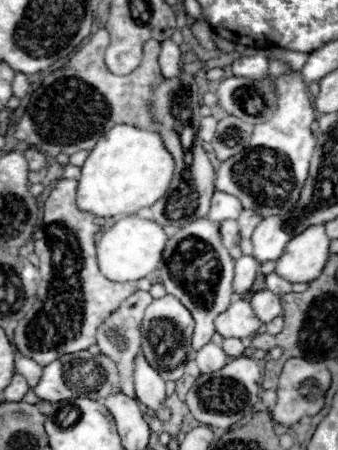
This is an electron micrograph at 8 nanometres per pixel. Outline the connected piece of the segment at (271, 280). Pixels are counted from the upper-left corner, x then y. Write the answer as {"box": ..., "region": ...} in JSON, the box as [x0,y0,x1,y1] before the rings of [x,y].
{"box":[266,274,292,294],"region":[[[268,274],[268,276],[266,276],[266,286],[268,286],[268,290],[274,292],[274,294],[292,292],[292,284],[286,282],[284,278],[280,278],[278,274]]]}

